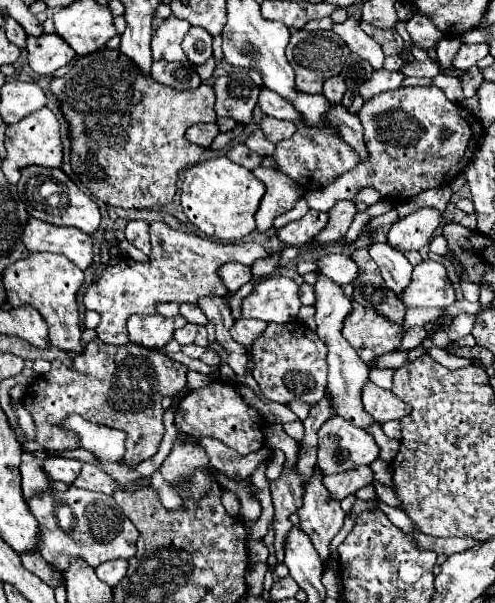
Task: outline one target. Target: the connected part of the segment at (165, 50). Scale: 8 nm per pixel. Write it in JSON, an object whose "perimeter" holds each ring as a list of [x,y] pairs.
{"perimeter":[[[168,16],[156,30],[152,38],[152,54],[154,60],[168,60],[168,62],[190,62],[180,44],[186,32],[190,30],[190,24],[186,20],[180,20],[176,16]]]}

